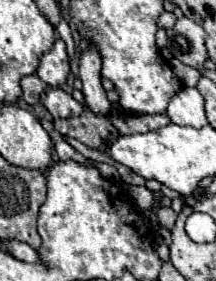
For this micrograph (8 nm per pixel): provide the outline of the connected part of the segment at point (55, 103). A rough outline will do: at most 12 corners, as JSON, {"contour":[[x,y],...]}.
{"contour":[[62,89],[44,95],[54,119],[78,117],[84,105]]}

